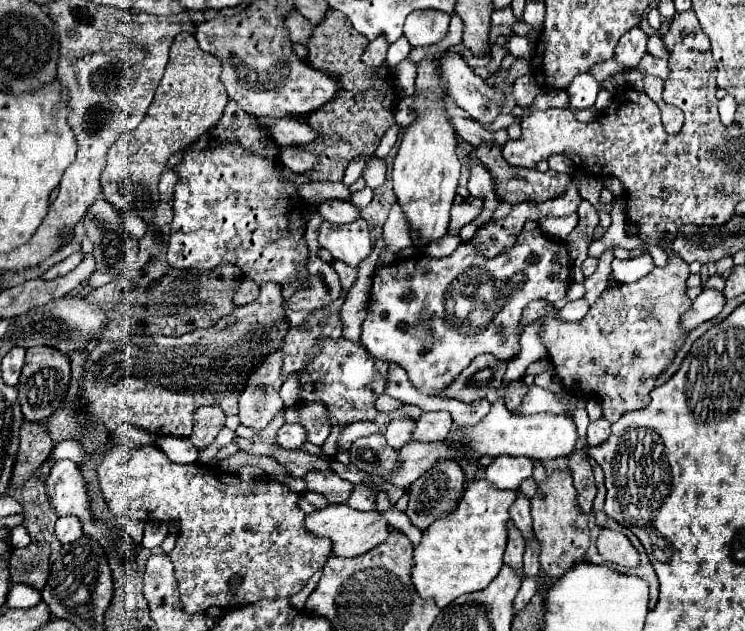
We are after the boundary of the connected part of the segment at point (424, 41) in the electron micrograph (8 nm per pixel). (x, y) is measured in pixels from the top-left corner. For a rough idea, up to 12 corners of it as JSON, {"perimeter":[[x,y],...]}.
{"perimeter":[[435,9],[413,11],[403,35],[411,47],[439,43],[449,15]]}

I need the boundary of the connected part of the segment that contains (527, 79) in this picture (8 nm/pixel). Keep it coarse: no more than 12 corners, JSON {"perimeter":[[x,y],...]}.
{"perimeter":[[533,75],[513,83],[513,97],[521,107],[539,95],[541,87]]}

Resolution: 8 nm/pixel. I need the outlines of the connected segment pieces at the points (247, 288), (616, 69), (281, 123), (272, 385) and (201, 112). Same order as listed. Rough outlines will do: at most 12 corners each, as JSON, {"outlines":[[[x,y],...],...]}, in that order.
{"outlines":[[[245,279],[233,303],[247,305],[259,295],[257,283]],[[615,59],[593,67],[597,79],[613,77],[627,69]],[[281,117],[273,125],[279,147],[309,145],[321,135],[303,119]],[[283,351],[271,353],[249,377],[239,421],[255,431],[283,409]],[[191,33],[171,45],[145,119],[107,153],[113,207],[153,219],[169,157],[229,99],[219,59]]]}

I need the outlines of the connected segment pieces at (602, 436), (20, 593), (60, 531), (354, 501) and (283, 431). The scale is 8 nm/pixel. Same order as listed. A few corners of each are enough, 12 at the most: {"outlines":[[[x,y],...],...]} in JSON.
{"outlines":[[[601,417],[589,425],[589,445],[601,445],[611,435],[611,423]],[[13,583],[7,607],[29,609],[41,601],[41,593],[29,585]],[[73,515],[59,517],[55,537],[61,543],[83,535],[81,521]],[[355,485],[347,505],[359,511],[375,509],[373,491]],[[285,423],[275,437],[281,449],[299,449],[305,429]]]}

